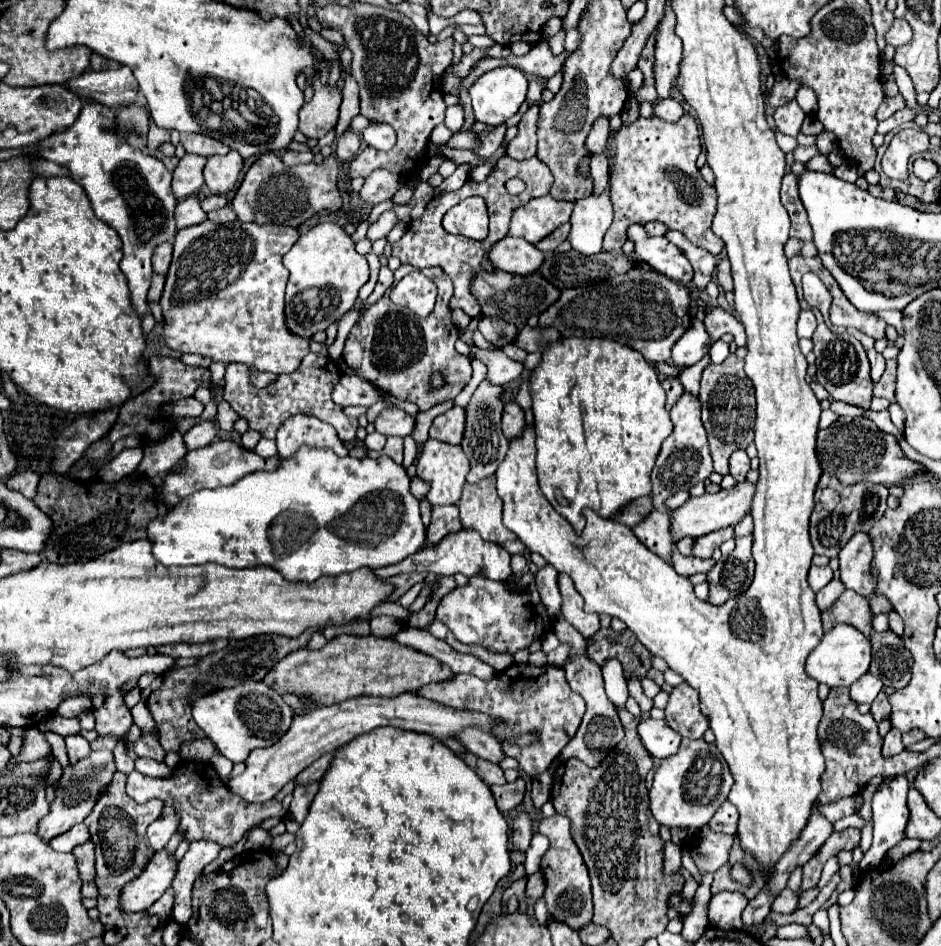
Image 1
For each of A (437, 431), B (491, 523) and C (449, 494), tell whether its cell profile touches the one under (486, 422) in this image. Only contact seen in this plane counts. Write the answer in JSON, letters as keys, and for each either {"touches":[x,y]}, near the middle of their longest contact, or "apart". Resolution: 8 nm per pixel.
{"A":{"touches":[465,426]},"B":{"touches":[480,479]},"C":{"touches":[469,462]}}

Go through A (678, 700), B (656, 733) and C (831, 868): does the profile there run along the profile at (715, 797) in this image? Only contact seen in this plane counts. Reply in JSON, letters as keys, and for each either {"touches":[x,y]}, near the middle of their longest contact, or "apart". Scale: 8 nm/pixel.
{"A":{"touches":[691,739]},"B":{"touches":[672,753]},"C":"apart"}

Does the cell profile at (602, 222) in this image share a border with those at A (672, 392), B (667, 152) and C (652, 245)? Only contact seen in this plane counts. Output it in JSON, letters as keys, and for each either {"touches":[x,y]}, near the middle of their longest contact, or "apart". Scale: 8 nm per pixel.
{"A":"apart","B":{"touches":[612,217]},"C":"apart"}

